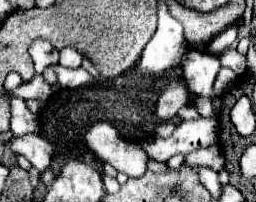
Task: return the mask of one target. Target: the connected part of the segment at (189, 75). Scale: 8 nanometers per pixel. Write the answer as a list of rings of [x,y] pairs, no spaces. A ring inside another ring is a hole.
[[[190,49],[184,53],[180,67],[190,93],[210,99],[216,97],[212,91],[212,83],[220,71],[220,59],[216,55]]]

